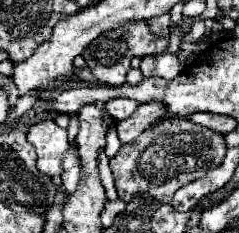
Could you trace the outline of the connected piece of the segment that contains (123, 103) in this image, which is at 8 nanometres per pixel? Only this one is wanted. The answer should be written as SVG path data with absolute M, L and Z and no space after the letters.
M114 98L114 100L108 100L104 106L114 120L124 120L136 112L138 102L130 98Z

